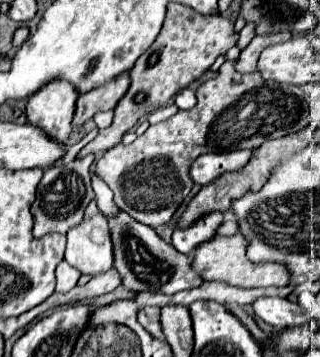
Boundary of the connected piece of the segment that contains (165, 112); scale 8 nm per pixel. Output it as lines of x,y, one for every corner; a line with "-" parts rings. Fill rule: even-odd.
165,105
165,107
161,107
149,115
149,123
161,123
161,121
169,119
171,115
175,115
177,111
179,111
177,105

